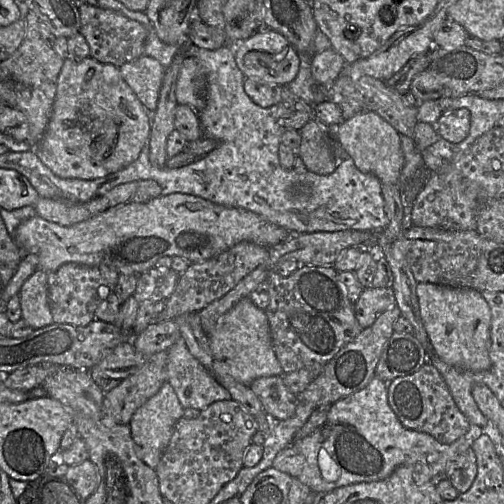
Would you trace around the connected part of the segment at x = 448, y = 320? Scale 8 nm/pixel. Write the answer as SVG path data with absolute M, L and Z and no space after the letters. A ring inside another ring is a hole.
M418 283L416 288L421 318L432 352L446 364L475 372L491 367L491 309L481 292L471 288Z

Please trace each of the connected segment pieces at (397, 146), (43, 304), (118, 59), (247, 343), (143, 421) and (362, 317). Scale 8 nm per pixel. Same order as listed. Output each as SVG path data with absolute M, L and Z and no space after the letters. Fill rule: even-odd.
M361 112L331 129L333 139L339 142L360 171L375 175L381 184L401 187L404 154L400 133L390 123L375 112Z
M36 270L24 283L20 293L22 318L34 330L53 324L48 297L48 275Z
M84 3L78 7L80 13L80 33L86 39L91 58L120 68L143 55L148 30L138 21L123 14Z
M250 296L221 316L208 337L213 354L210 372L217 381L218 377L232 377L249 386L257 378L285 374L273 348L266 312L258 308Z
M167 381L157 394L148 399L133 414L128 425L136 444L136 452L139 458L151 468L155 469L161 461L172 438L176 423L184 416L184 410L175 389Z
M367 287L354 302L355 317L366 329L374 324L380 314L396 305L393 288Z

